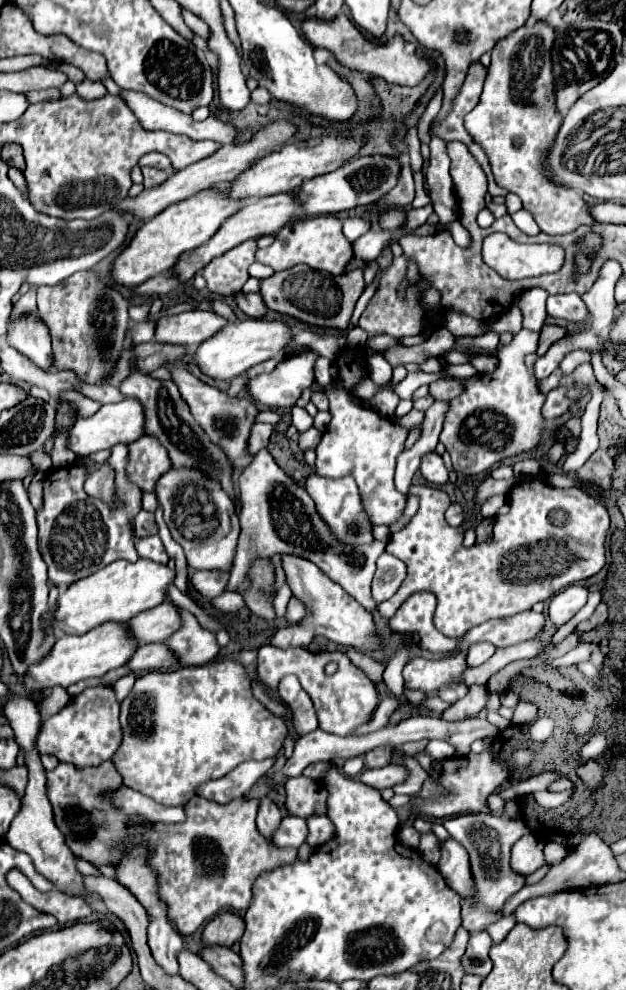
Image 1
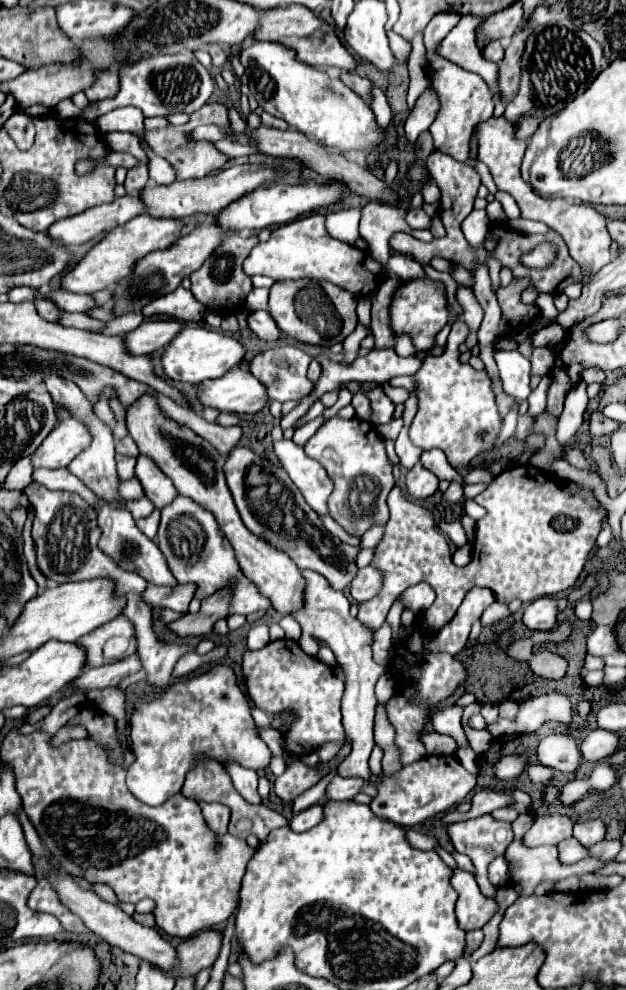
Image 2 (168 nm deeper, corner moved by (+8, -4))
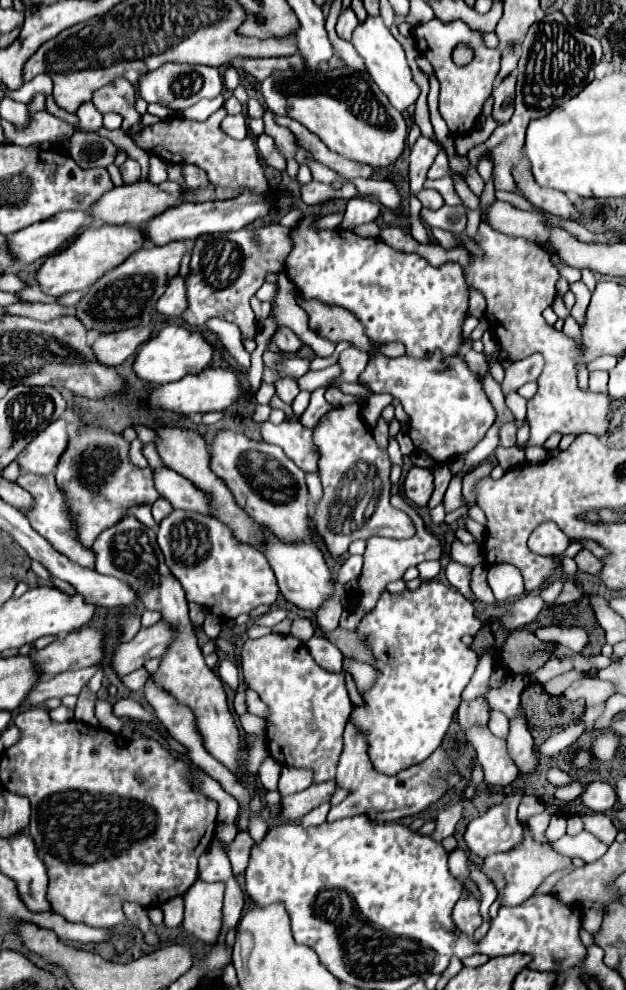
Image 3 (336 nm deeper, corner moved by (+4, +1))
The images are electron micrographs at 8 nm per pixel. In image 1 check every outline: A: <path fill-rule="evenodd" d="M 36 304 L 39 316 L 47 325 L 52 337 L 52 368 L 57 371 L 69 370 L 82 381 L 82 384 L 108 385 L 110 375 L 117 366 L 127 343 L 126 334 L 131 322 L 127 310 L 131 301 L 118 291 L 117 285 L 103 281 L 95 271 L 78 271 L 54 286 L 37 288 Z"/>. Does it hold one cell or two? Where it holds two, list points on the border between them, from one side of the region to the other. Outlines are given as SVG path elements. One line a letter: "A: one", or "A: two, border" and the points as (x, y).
A: one

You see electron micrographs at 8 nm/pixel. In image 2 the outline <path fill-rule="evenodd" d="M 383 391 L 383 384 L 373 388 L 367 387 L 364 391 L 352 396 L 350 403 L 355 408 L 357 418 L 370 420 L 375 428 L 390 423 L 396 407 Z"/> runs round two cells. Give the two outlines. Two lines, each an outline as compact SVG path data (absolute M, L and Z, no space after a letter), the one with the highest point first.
M378 384L373 388L367 387L367 389L365 389L366 397L369 399L372 411L370 423L375 428L390 423L396 407L393 401L389 399L383 391L383 384Z
M365 390L362 392L357 392L356 395L352 396L352 401L350 404L355 408L357 418L370 420L372 411L369 399L366 397Z

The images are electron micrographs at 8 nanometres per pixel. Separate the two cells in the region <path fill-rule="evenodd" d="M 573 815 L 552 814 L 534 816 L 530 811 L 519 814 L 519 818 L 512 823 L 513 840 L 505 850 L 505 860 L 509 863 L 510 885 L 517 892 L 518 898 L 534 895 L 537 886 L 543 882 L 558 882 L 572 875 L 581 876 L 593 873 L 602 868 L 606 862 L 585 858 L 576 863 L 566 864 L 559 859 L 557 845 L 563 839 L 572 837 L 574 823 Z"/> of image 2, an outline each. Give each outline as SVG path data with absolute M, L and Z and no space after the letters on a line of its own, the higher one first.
M530 811L519 814L519 818L512 823L513 840L505 850L505 860L509 863L510 885L517 892L518 898L534 895L537 886L543 882L558 882L572 875L581 876L584 873L593 873L602 868L606 862L597 861L592 858L585 858L576 863L566 864L559 859L558 847L555 845L540 845L538 847L527 847L524 844L524 835L532 827L536 816Z
M573 815L536 816L532 827L524 835L523 842L527 847L557 846L563 839L572 837L575 822Z

